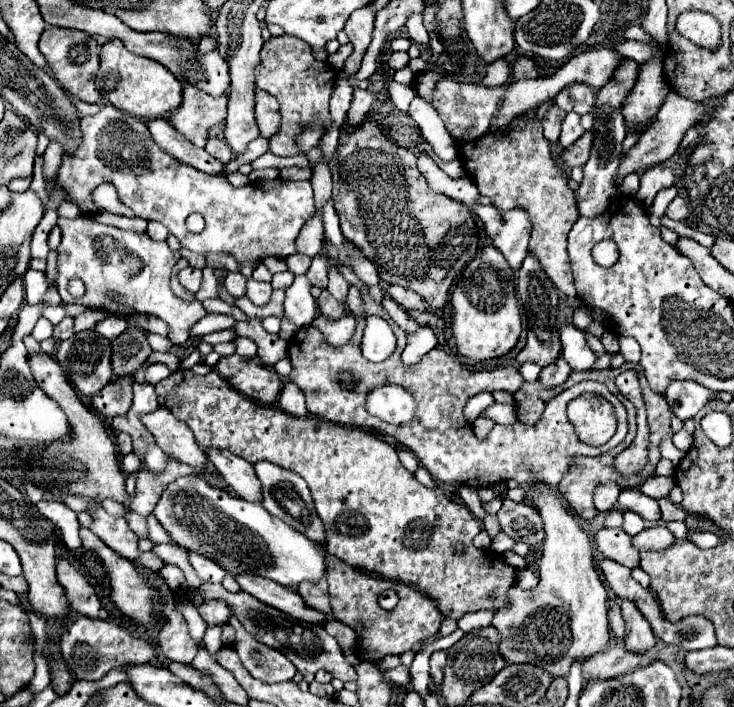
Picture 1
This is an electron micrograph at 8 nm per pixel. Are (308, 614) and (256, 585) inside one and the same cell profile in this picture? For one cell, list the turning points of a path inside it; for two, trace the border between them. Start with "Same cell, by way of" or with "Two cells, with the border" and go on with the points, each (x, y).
Same cell, by way of (291, 609)

